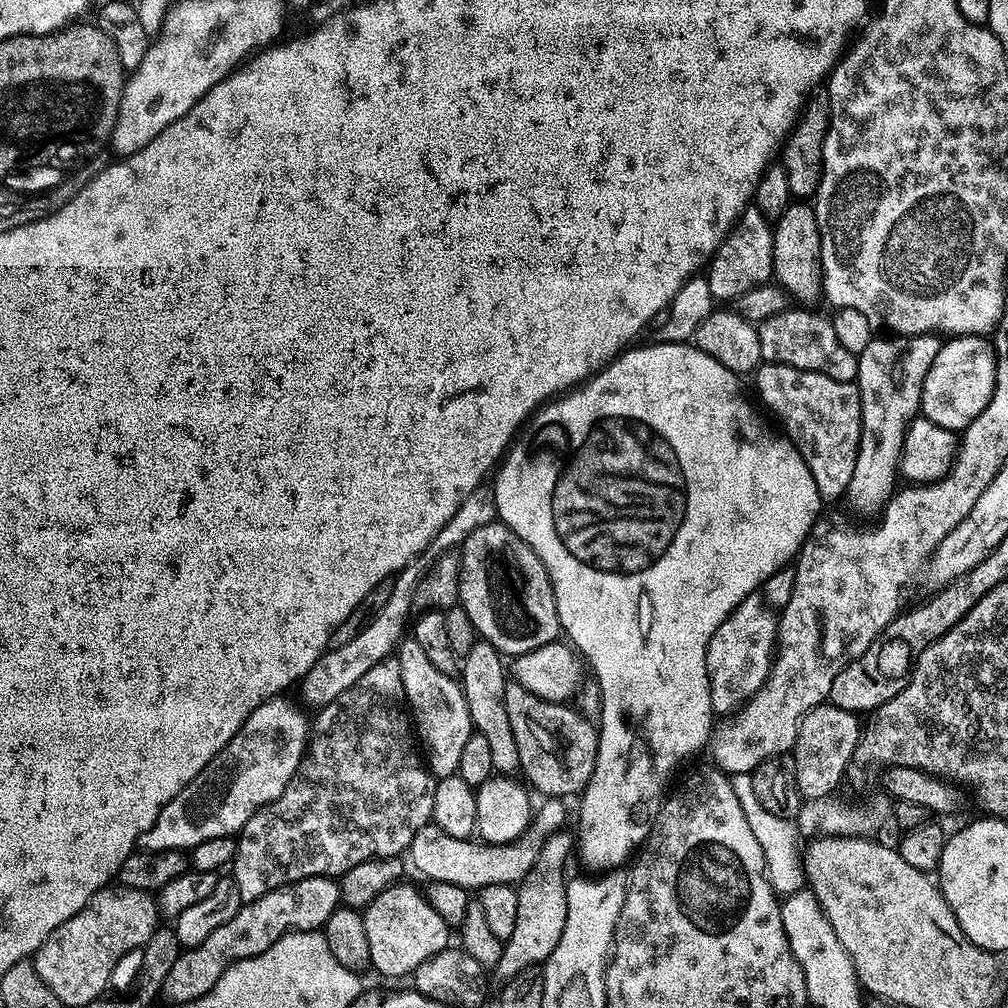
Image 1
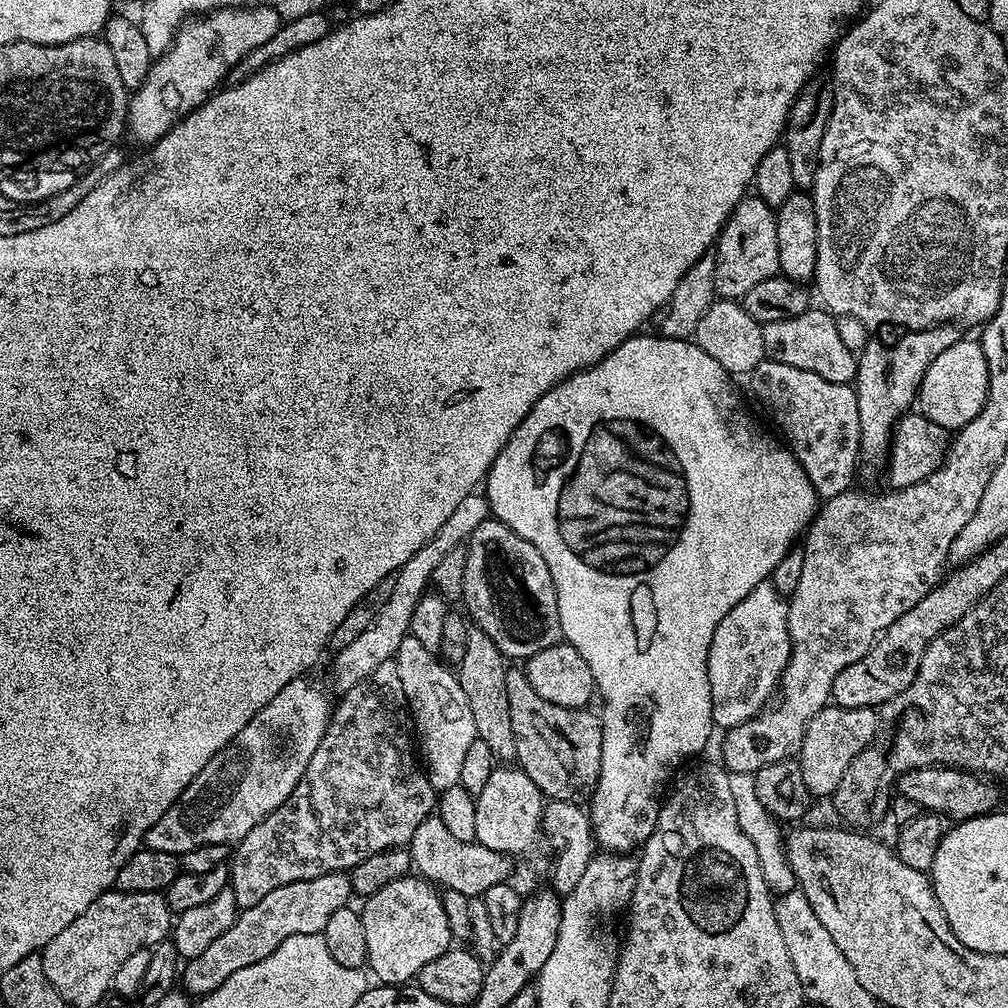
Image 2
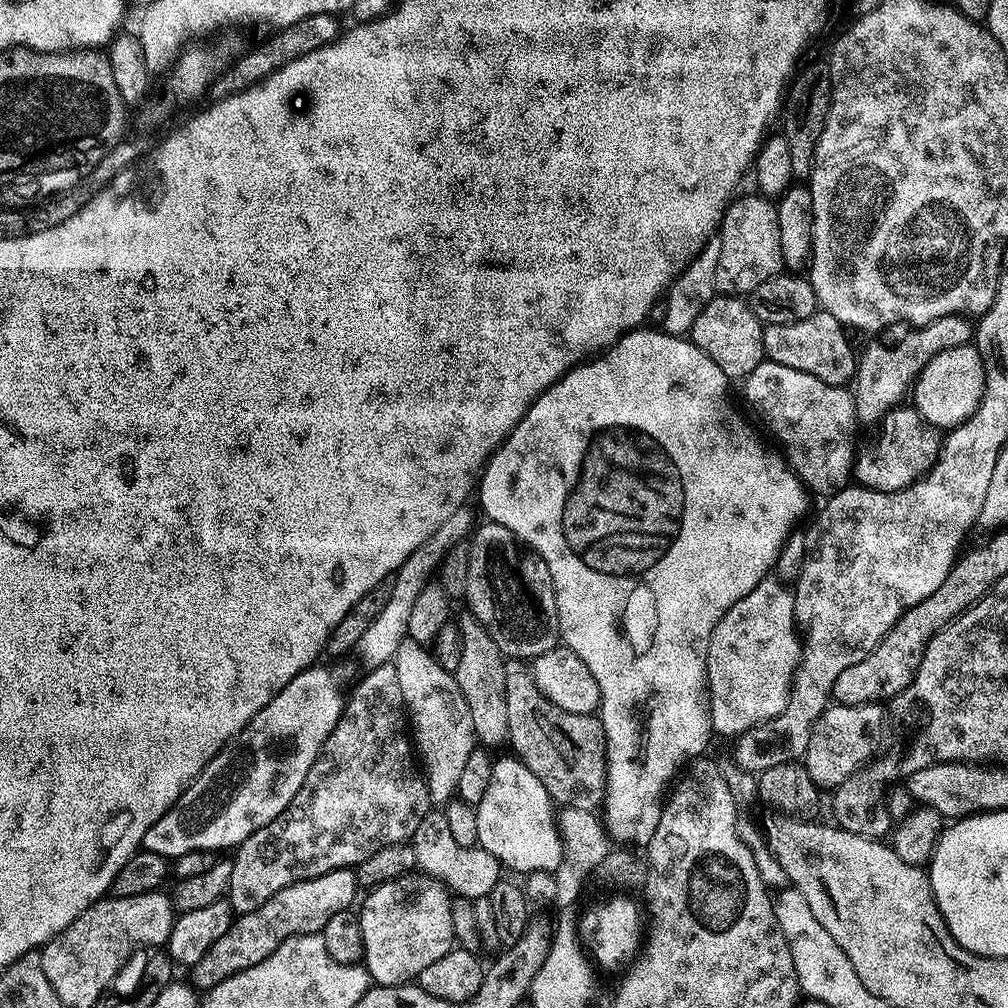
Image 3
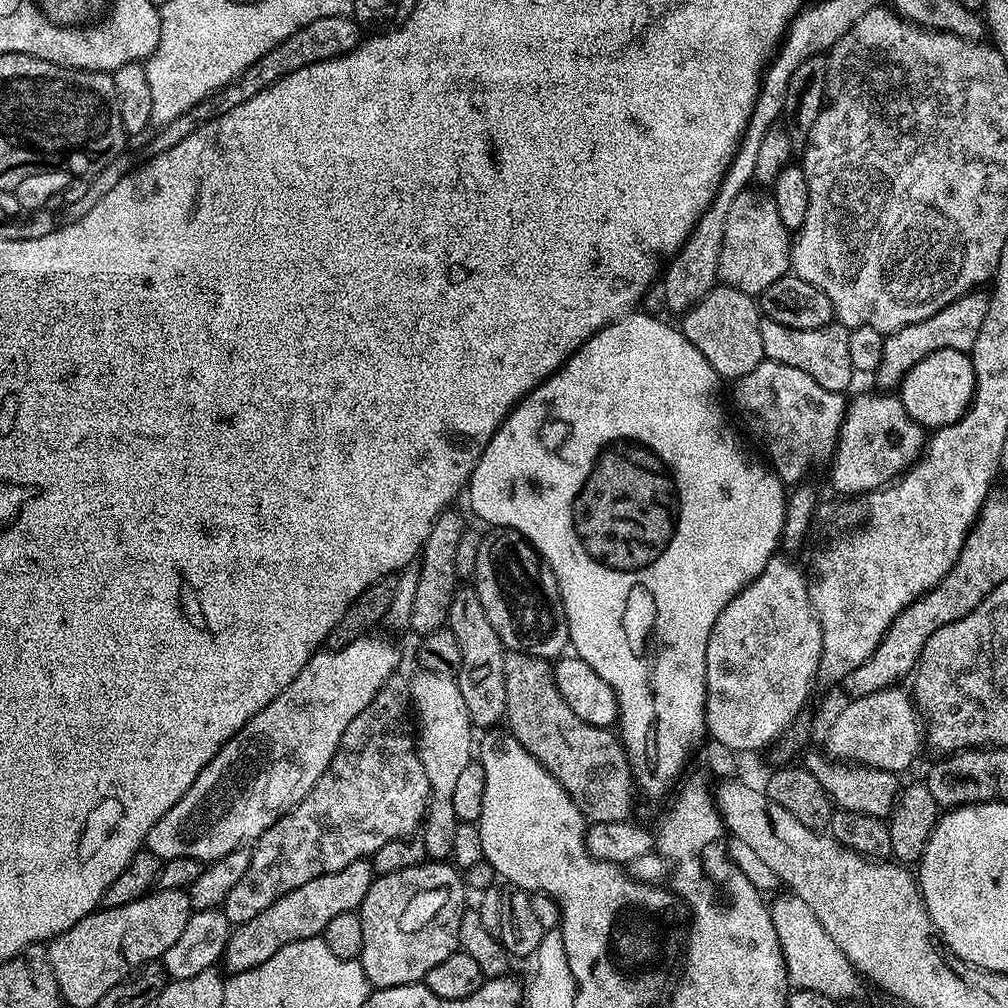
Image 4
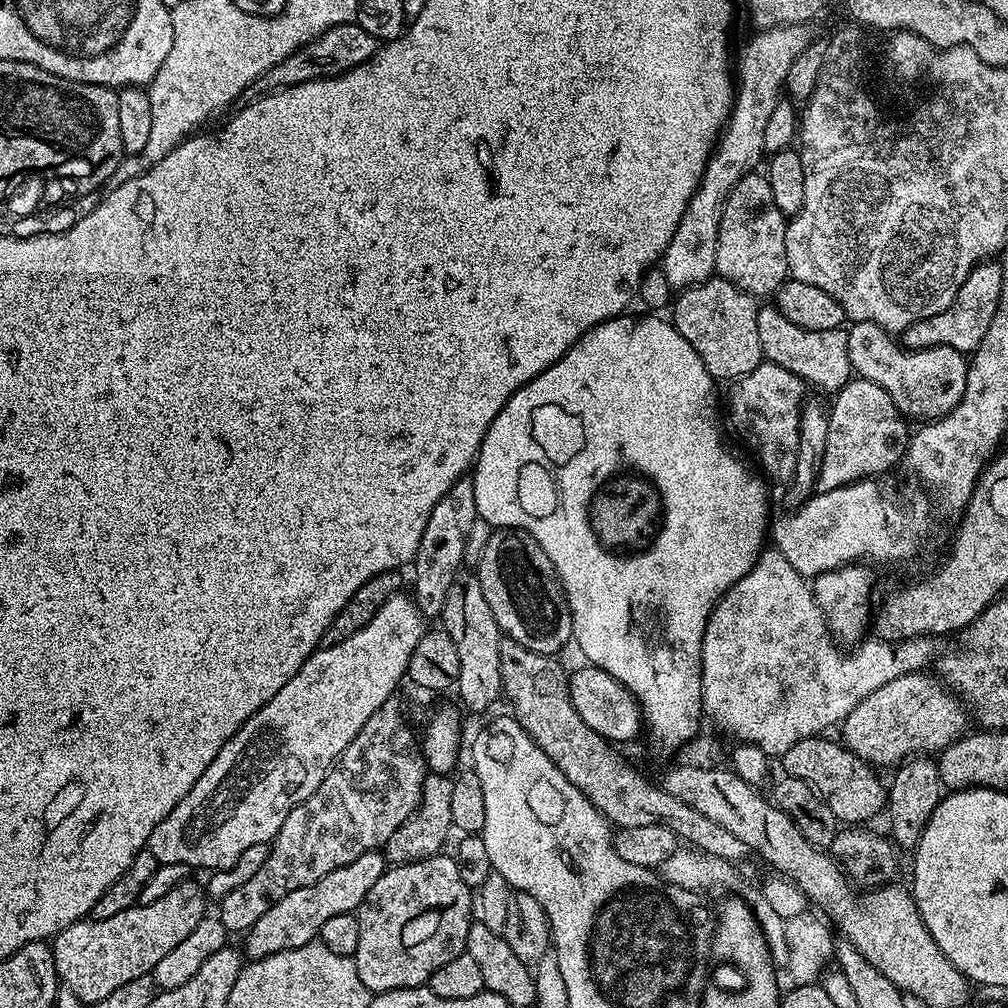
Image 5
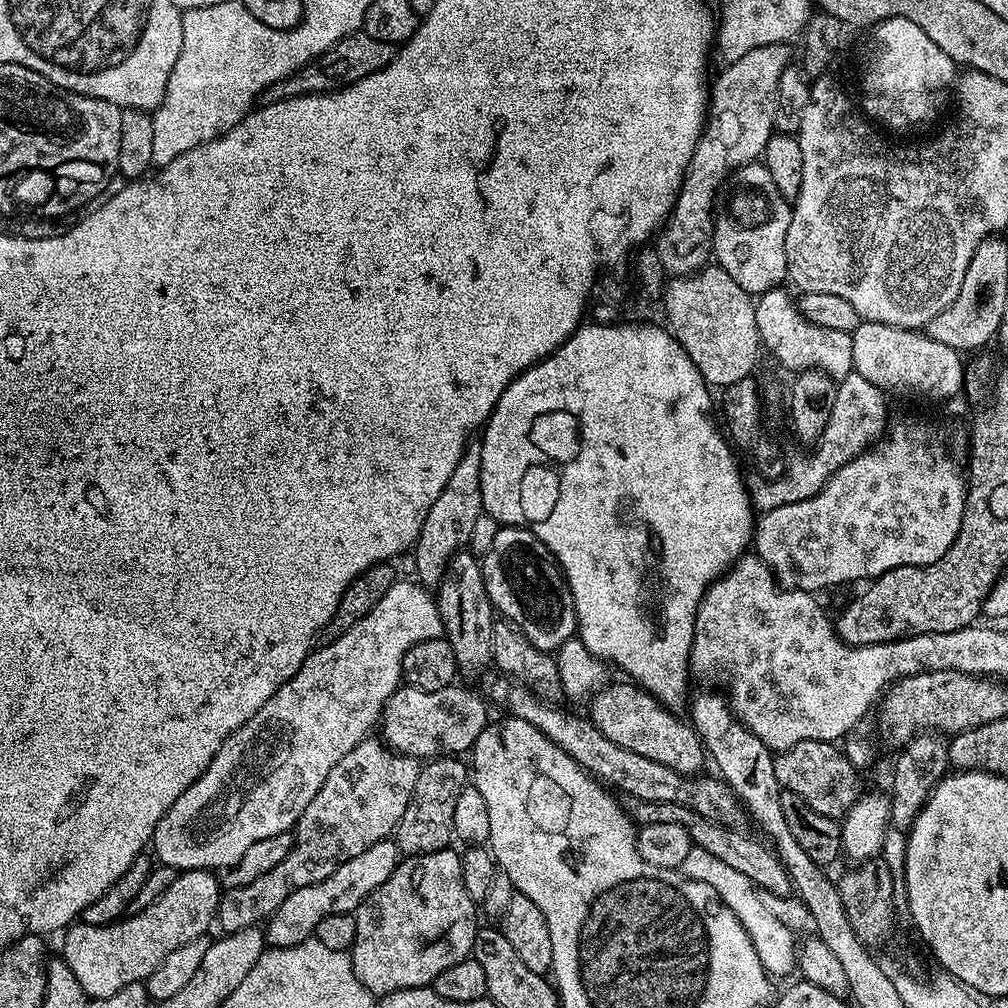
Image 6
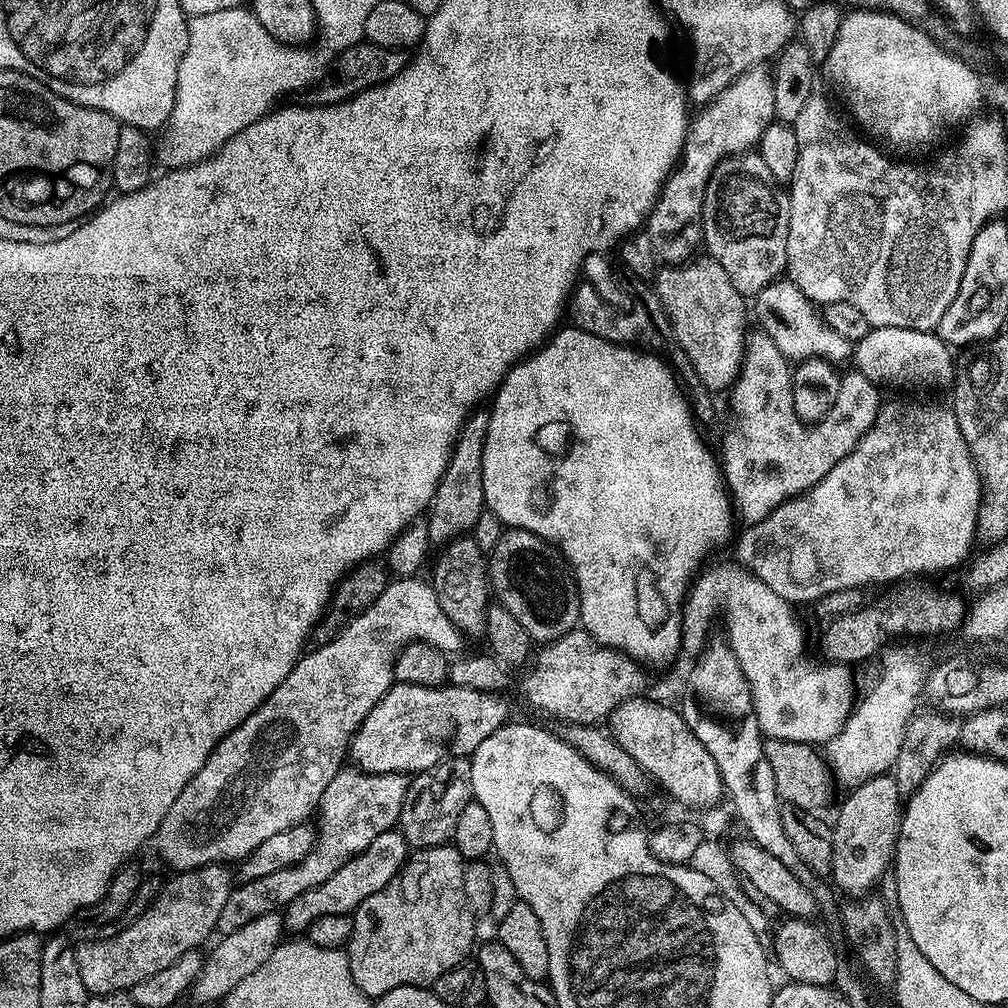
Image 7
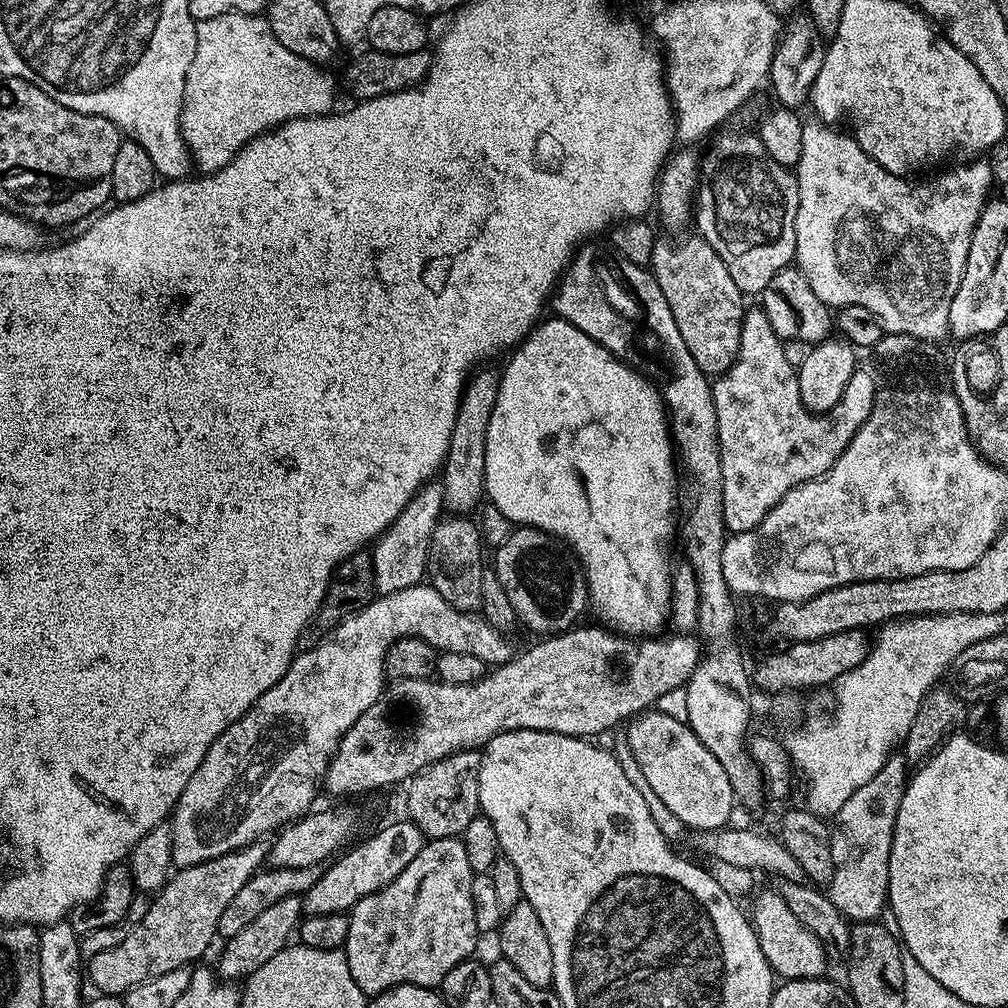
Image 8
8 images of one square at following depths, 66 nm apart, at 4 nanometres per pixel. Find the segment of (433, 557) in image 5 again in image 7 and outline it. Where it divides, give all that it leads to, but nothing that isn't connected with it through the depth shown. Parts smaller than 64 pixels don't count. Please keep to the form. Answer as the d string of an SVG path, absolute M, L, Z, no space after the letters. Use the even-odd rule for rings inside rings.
M474 410L460 427L460 434L452 451L446 474L442 474L438 490L434 494L430 511L426 516L429 541L447 542L458 536L471 533L478 518L486 511L482 490L482 454L486 450L488 433L488 412Z

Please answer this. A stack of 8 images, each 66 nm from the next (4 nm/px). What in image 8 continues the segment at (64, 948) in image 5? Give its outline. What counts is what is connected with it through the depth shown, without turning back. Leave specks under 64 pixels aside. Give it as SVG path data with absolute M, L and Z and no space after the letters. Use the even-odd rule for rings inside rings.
M259 839L253 844L239 848L236 852L222 854L201 864L179 869L168 883L155 893L142 923L131 929L124 941L112 949L94 954L87 961L86 976L87 979L88 976L92 979L92 984L96 987L95 991L105 996L120 996L151 975L167 974L170 970L195 965L199 961L196 959L211 946L212 939L217 939L216 927L218 918L222 918L222 910L226 910L226 906L230 906L230 901L234 899L234 894L238 894L238 890L242 890L242 886L246 886L246 882L250 882L250 878L265 867L269 845L264 843L263 839Z

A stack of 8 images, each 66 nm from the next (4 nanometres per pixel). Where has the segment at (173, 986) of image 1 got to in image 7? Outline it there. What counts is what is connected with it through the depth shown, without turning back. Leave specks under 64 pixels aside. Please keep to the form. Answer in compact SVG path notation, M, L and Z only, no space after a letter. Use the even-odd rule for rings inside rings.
M393 830L386 834L378 834L378 838L374 838L371 846L362 854L350 858L346 866L334 870L334 874L326 878L326 882L306 890L306 894L298 894L298 898L294 898L294 902L290 902L287 908L283 909L285 929L292 934L304 934L307 933L308 927L318 922L318 918L325 914L355 912L359 904L370 898L370 894L378 894L378 890L385 888L399 874L409 855L410 845L403 832Z

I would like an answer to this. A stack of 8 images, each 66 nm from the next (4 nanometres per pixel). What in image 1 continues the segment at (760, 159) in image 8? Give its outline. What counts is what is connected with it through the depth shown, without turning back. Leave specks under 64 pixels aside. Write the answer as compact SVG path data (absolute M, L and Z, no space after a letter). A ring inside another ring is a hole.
M749 206L741 212L740 219L733 224L727 238L716 247L712 259L706 265L706 277L713 301L734 302L740 295L767 285L773 279L773 231L773 225L755 206Z

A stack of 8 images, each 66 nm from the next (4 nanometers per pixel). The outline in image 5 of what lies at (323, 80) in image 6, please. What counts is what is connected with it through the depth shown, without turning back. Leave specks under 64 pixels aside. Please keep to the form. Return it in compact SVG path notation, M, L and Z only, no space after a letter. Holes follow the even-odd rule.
M355 22L339 24L326 30L309 44L304 44L297 52L290 54L282 62L278 62L266 74L259 76L248 88L246 96L249 101L266 96L269 92L277 92L279 88L289 88L307 80L321 80L324 76L340 76L349 72L354 66L365 64L376 52L378 42L362 26Z

